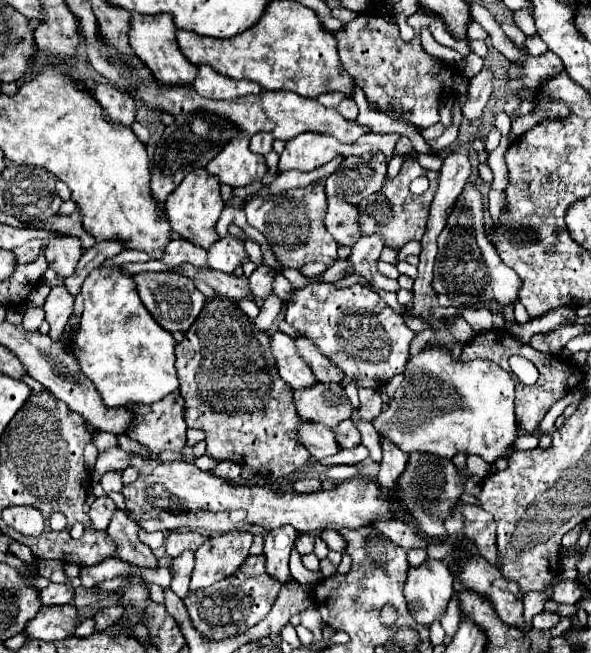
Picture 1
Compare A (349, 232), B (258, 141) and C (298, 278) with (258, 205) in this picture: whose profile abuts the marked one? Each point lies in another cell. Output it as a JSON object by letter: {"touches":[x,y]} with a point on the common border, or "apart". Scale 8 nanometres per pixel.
{"A":{"touches":[325,226]},"B":"apart","C":{"touches":[292,268]}}

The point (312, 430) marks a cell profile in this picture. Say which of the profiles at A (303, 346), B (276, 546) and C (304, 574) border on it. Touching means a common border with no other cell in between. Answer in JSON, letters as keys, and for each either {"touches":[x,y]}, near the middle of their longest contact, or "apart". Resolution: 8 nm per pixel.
{"A":"apart","B":"apart","C":"apart"}

